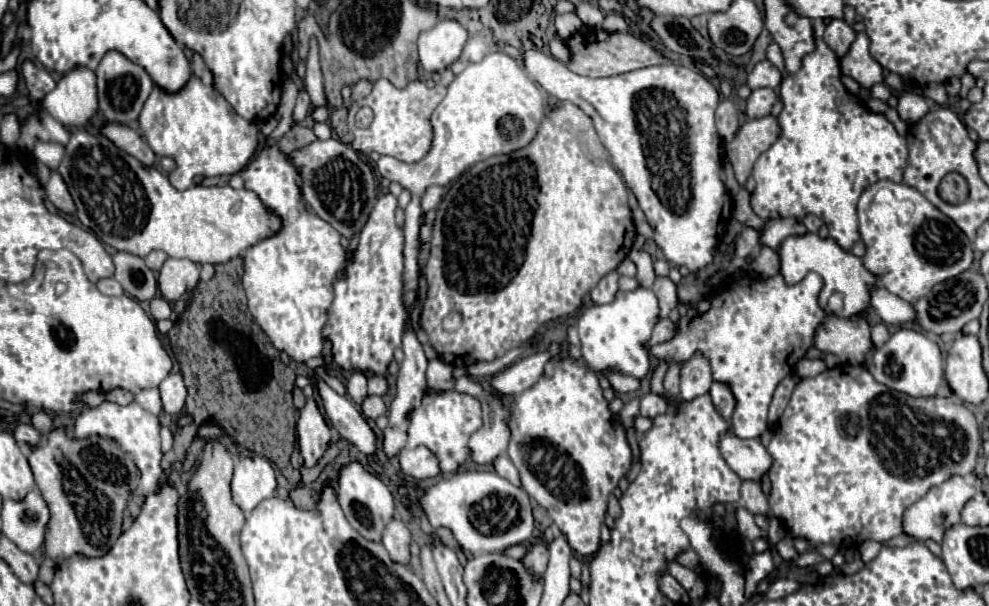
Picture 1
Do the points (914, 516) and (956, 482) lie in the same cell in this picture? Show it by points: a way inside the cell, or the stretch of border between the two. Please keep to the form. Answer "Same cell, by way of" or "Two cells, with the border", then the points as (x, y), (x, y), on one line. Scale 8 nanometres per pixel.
Same cell, by way of (938, 505)

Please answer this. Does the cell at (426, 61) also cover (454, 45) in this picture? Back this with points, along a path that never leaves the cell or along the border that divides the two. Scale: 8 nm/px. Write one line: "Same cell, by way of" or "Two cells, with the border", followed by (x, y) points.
Same cell, by way of (442, 52)

